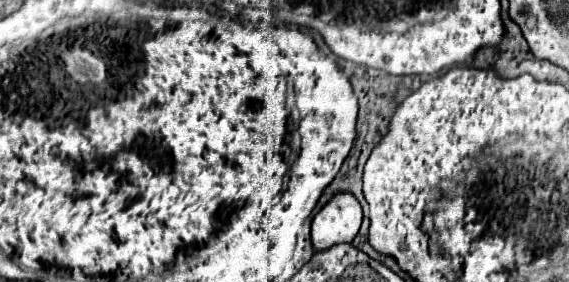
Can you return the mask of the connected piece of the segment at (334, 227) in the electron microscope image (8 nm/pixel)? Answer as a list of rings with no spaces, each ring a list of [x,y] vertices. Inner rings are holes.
[[[335,194],[313,218],[311,244],[315,250],[329,250],[335,244],[353,242],[361,228],[361,206],[351,194]]]

